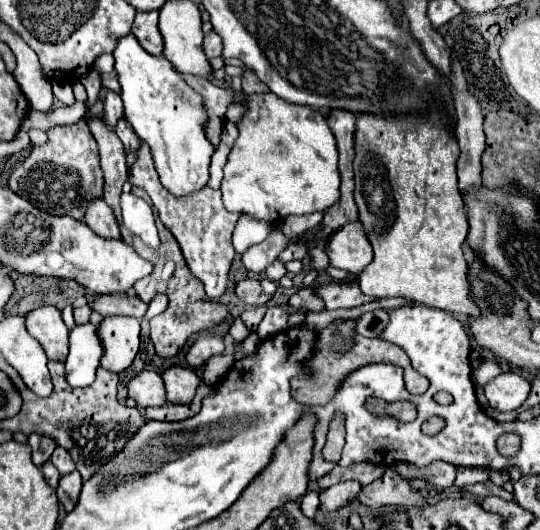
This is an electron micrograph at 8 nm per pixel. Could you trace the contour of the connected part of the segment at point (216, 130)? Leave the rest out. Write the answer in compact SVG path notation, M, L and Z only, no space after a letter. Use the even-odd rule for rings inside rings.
M183 75L183 79L197 91L203 95L205 99L205 109L209 113L209 123L207 123L207 135L211 139L211 143L217 147L219 145L219 135L221 135L221 127L225 123L225 111L227 105L231 103L231 93L221 91L219 87L215 87L213 83L209 83L203 77L195 77L195 75Z

